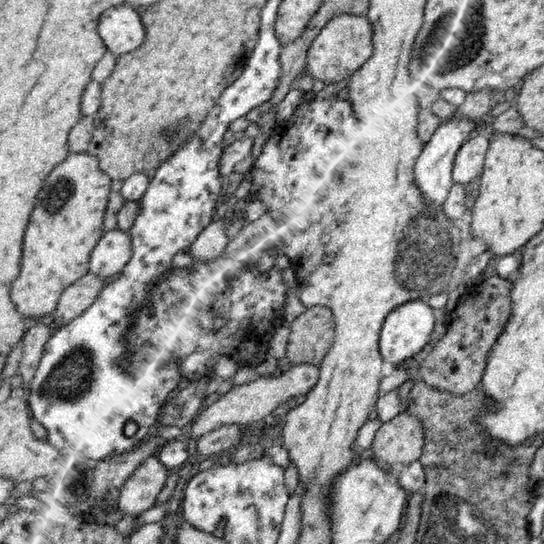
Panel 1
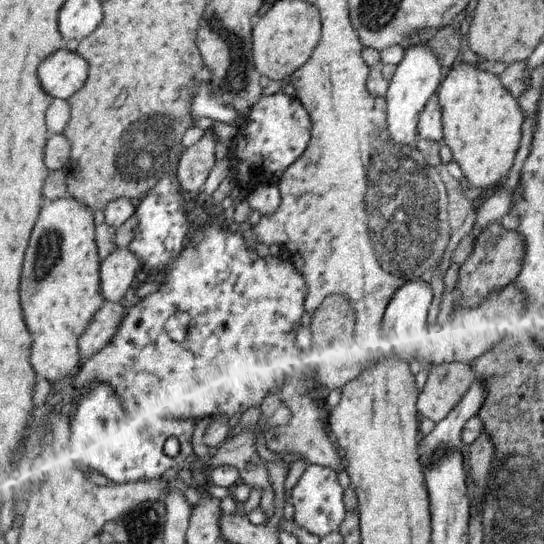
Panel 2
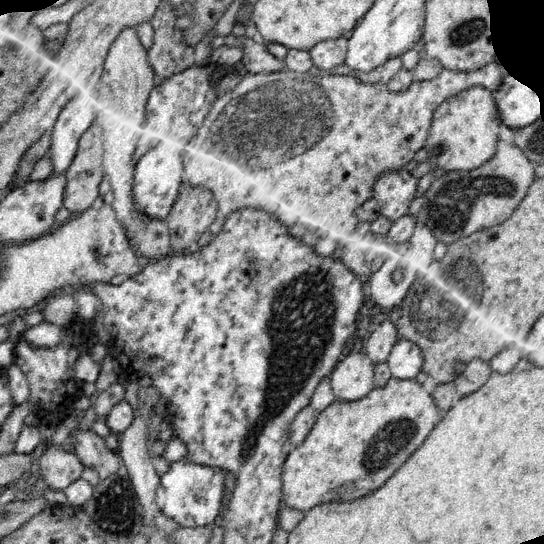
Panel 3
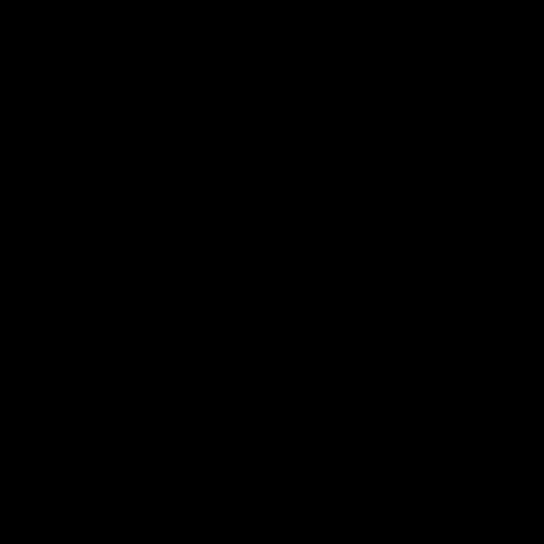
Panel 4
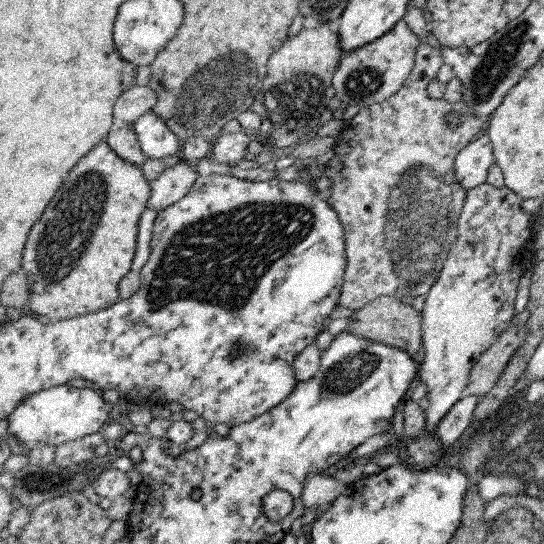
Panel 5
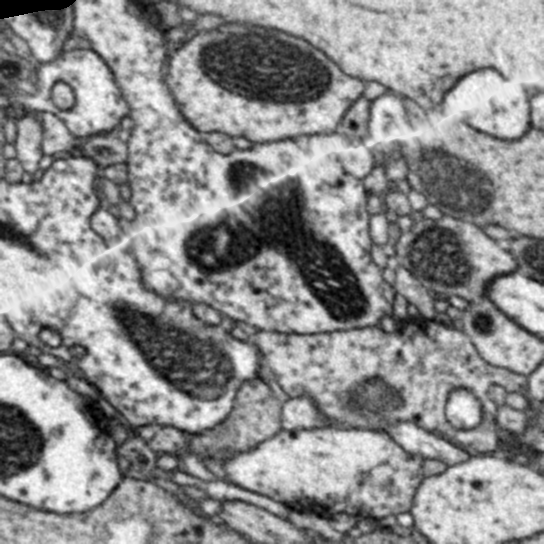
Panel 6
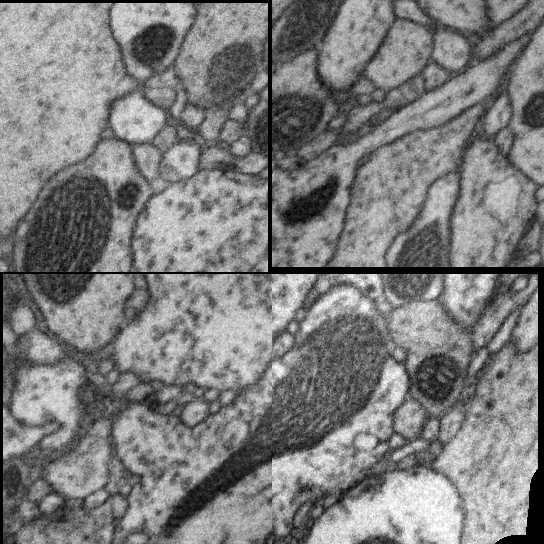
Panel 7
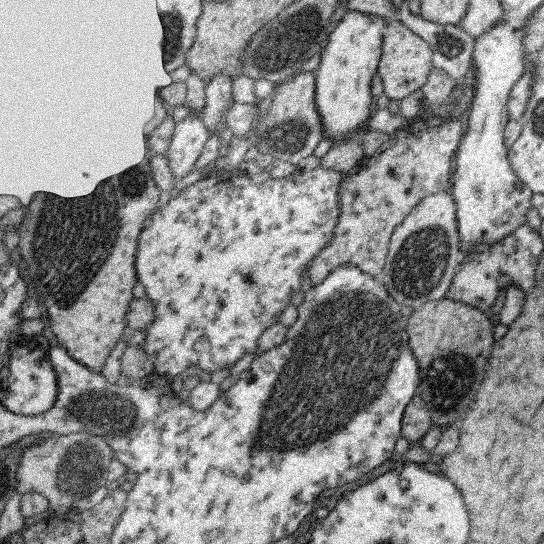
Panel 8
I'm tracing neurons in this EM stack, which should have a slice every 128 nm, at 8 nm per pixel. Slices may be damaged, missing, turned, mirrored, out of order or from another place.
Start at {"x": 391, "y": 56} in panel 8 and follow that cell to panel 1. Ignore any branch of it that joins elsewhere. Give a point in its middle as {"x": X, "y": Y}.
{"x": 346, "y": 44}

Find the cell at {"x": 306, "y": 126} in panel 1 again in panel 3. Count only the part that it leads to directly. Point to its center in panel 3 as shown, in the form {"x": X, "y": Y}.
{"x": 393, "y": 190}

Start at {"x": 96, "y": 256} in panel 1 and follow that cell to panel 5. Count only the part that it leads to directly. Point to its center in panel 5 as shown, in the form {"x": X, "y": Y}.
{"x": 177, "y": 181}

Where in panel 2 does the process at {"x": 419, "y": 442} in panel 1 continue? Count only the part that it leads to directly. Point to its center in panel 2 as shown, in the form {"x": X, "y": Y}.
{"x": 447, "y": 385}

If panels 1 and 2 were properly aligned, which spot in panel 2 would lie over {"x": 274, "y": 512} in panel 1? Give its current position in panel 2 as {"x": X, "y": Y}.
{"x": 337, "y": 506}

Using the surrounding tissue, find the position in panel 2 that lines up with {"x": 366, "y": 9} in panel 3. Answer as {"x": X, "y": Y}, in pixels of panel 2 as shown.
{"x": 450, "y": 62}

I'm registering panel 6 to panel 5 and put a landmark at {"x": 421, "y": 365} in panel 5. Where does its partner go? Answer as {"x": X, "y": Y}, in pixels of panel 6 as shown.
{"x": 217, "y": 435}

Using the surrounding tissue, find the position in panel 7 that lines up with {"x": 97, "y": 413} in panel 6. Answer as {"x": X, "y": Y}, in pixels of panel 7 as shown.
{"x": 367, "y": 480}

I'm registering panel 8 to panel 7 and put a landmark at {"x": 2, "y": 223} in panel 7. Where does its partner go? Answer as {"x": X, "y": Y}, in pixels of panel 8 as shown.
{"x": 6, "y": 221}

